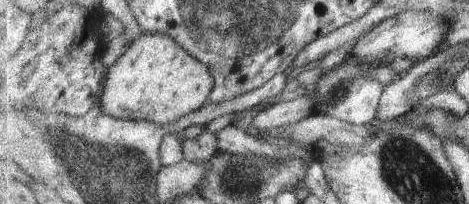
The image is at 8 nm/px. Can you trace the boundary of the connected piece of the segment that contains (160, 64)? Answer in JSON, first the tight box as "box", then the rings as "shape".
{"box":[100,32,214,125],"shape":[[[142,32],[107,69],[100,105],[102,113],[116,119],[168,125],[206,104],[214,86],[209,66],[190,55],[176,39],[166,33]]]}

